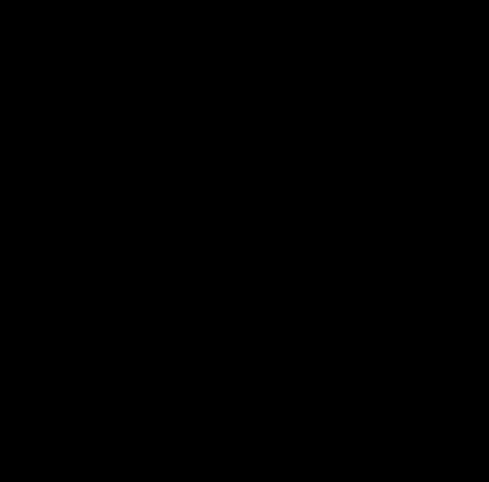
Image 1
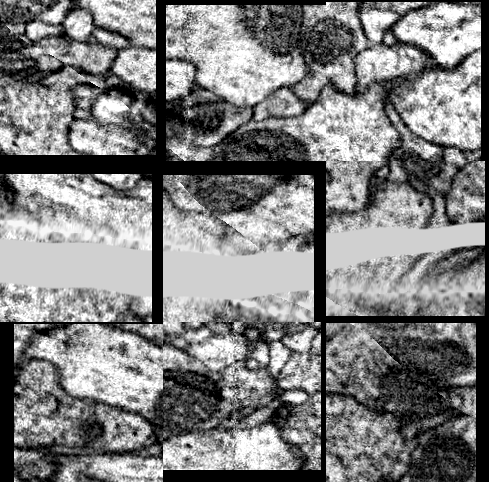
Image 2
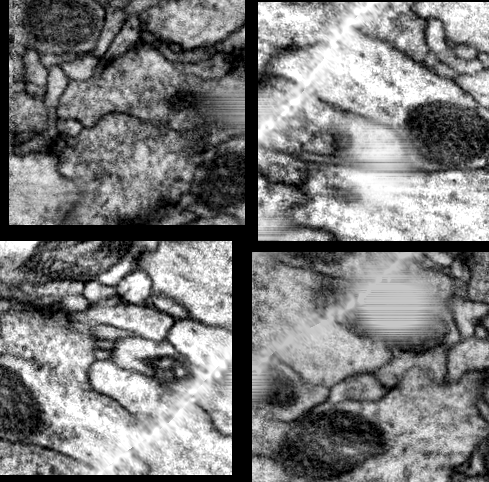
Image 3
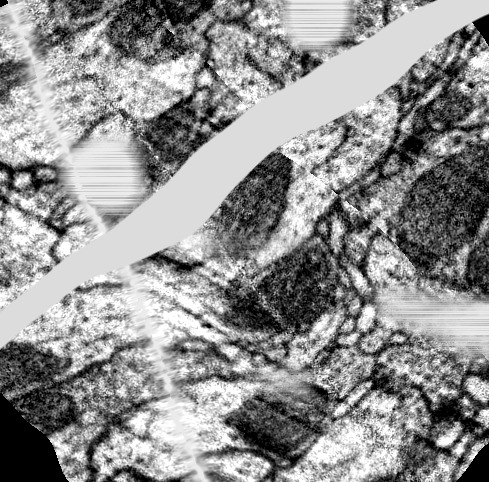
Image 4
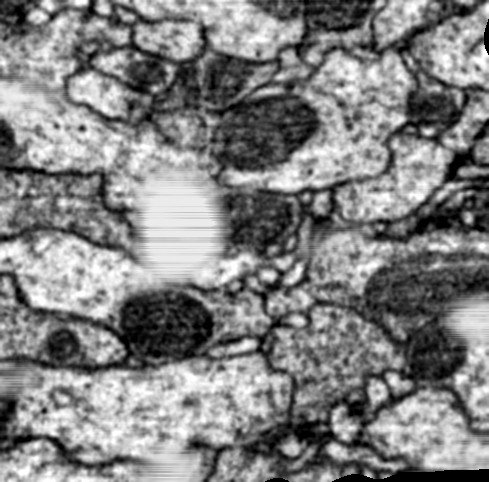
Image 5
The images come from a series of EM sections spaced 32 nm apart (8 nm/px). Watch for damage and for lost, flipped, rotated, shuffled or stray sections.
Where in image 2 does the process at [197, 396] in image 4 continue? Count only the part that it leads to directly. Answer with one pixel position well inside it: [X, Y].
[174, 396]

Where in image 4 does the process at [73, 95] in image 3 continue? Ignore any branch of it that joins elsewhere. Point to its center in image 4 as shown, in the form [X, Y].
[425, 218]

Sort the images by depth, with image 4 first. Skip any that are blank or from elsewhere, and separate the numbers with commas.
4, 5, 2, 3

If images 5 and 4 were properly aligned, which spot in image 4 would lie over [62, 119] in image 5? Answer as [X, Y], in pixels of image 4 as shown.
[86, 310]

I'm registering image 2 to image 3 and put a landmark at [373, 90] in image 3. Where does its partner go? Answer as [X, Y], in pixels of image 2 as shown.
[121, 381]

